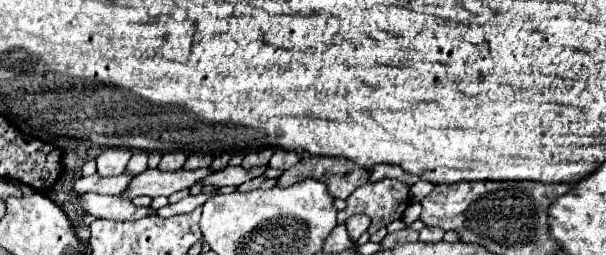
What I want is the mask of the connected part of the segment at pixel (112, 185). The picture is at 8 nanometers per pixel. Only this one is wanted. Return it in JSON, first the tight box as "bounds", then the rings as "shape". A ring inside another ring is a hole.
{"bounds":[72,174,132,194],"shape":[[[98,174],[94,176],[82,176],[74,182],[72,190],[76,194],[86,194],[86,192],[96,192],[96,194],[120,194],[126,190],[128,182],[132,180],[132,176],[128,174],[120,174],[120,176],[112,176],[112,178],[102,178]]]}

